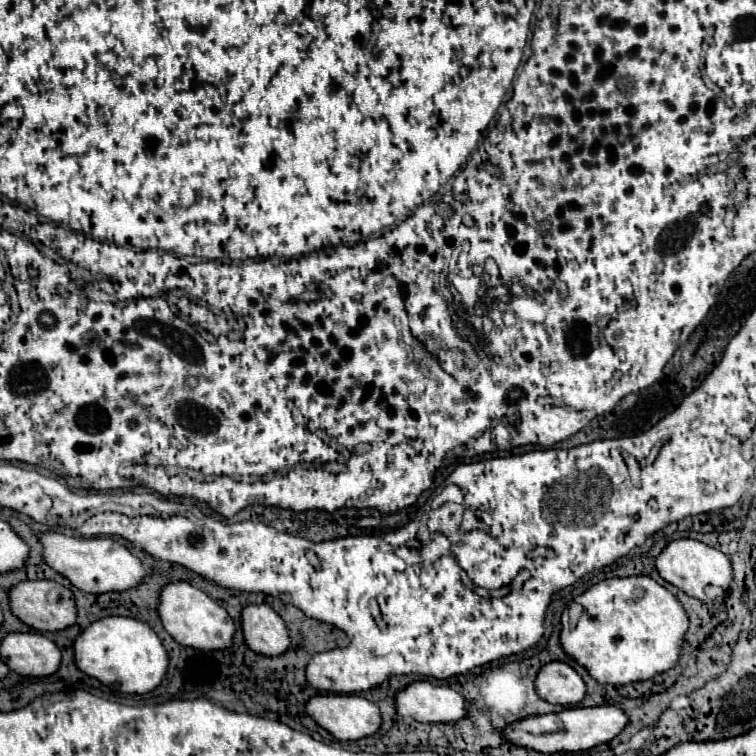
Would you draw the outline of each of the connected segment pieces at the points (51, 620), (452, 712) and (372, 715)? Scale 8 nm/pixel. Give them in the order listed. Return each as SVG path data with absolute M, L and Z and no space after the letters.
M23 581L15 585L9 593L11 599L11 611L15 617L19 617L25 625L37 629L37 631L61 631L75 623L77 619L77 605L71 589L55 583L55 581Z
M415 681L415 685L409 685L399 693L399 717L413 717L421 723L457 723L467 715L469 701L453 691L447 685L431 685L427 681Z
M317 695L307 703L307 713L339 741L357 741L375 735L381 727L379 707L361 695Z

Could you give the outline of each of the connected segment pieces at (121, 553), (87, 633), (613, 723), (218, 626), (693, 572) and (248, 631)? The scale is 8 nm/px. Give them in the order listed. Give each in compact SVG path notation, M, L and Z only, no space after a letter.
M63 533L41 535L45 547L45 561L51 569L67 577L75 587L87 593L107 593L107 591L127 591L143 583L147 571L143 563L121 543L111 537L67 537Z
M105 617L91 623L75 641L75 663L89 677L105 685L117 685L119 691L143 695L161 685L169 655L157 633L145 623L131 617Z
M601 705L601 707L575 707L561 713L541 715L541 717L527 717L507 727L505 737L521 747L529 747L541 753L557 753L557 751L585 751L601 743L609 743L617 737L625 725L629 723L629 715L615 707L615 705Z
M171 583L161 591L159 597L159 617L163 621L165 631L183 647L203 649L203 651L217 651L227 649L233 645L235 623L229 613L209 599L203 591L189 583Z
M695 539L671 541L657 557L657 571L665 581L669 581L677 589L685 591L689 597L695 597L703 603L709 603L709 601L717 605L723 603L733 583L733 569L731 569L729 557Z
M249 605L243 609L241 619L245 641L255 653L279 657L289 649L287 625L269 605Z

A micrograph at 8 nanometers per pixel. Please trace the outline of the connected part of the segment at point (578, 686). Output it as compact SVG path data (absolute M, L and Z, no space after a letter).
M553 661L541 667L535 679L535 689L539 697L543 697L545 701L565 705L565 707L581 703L587 693L581 675L571 665L561 661Z

